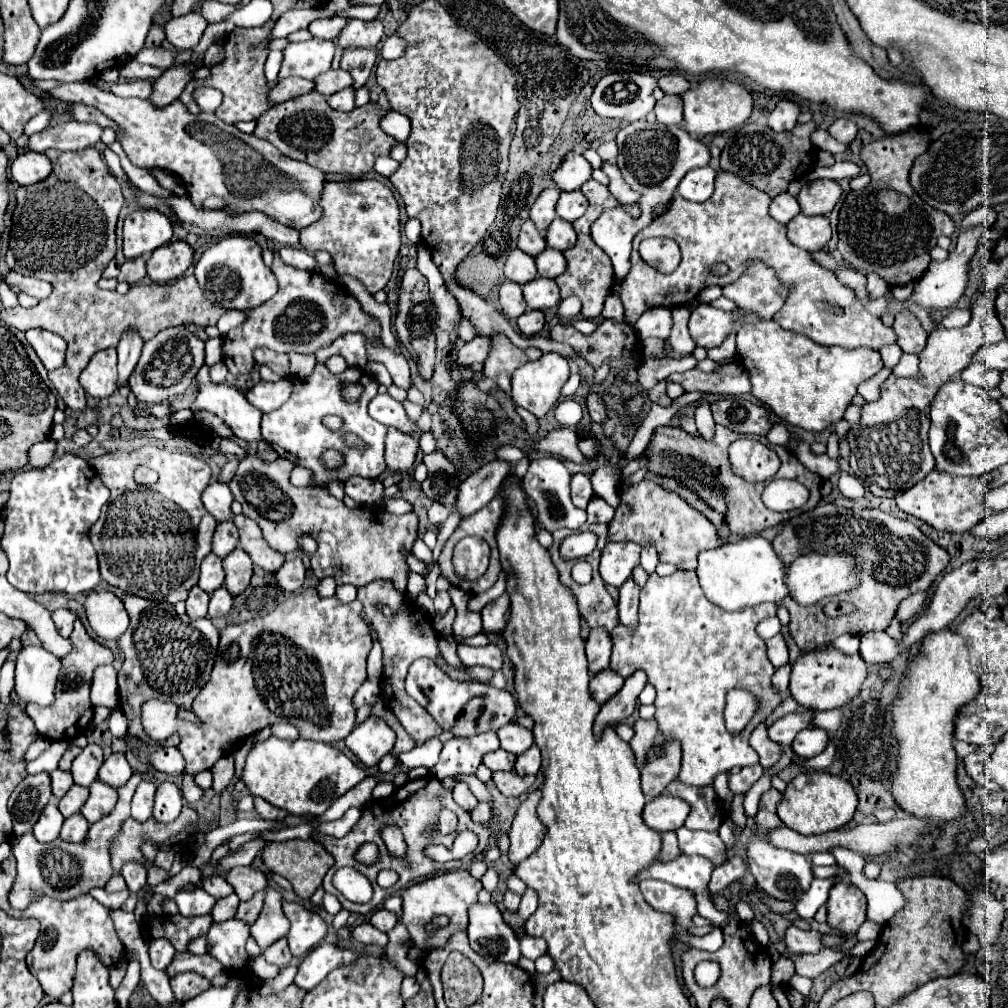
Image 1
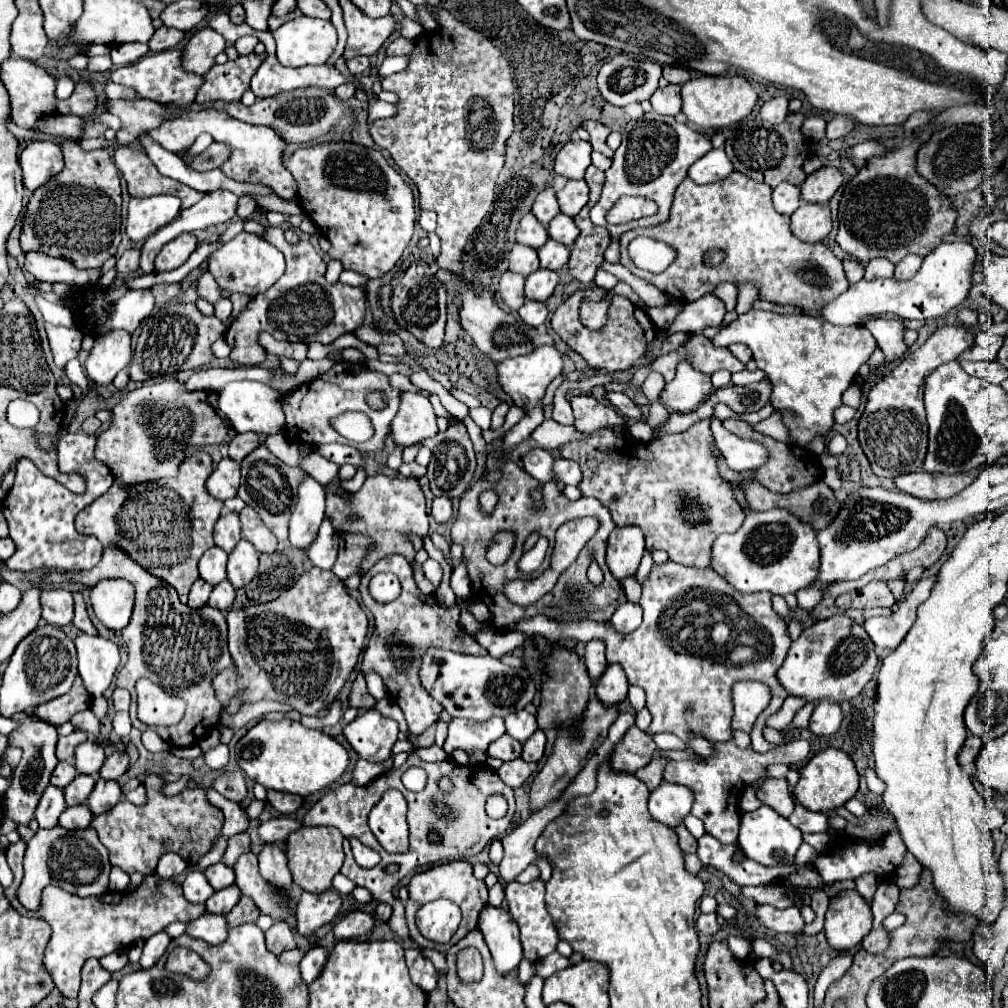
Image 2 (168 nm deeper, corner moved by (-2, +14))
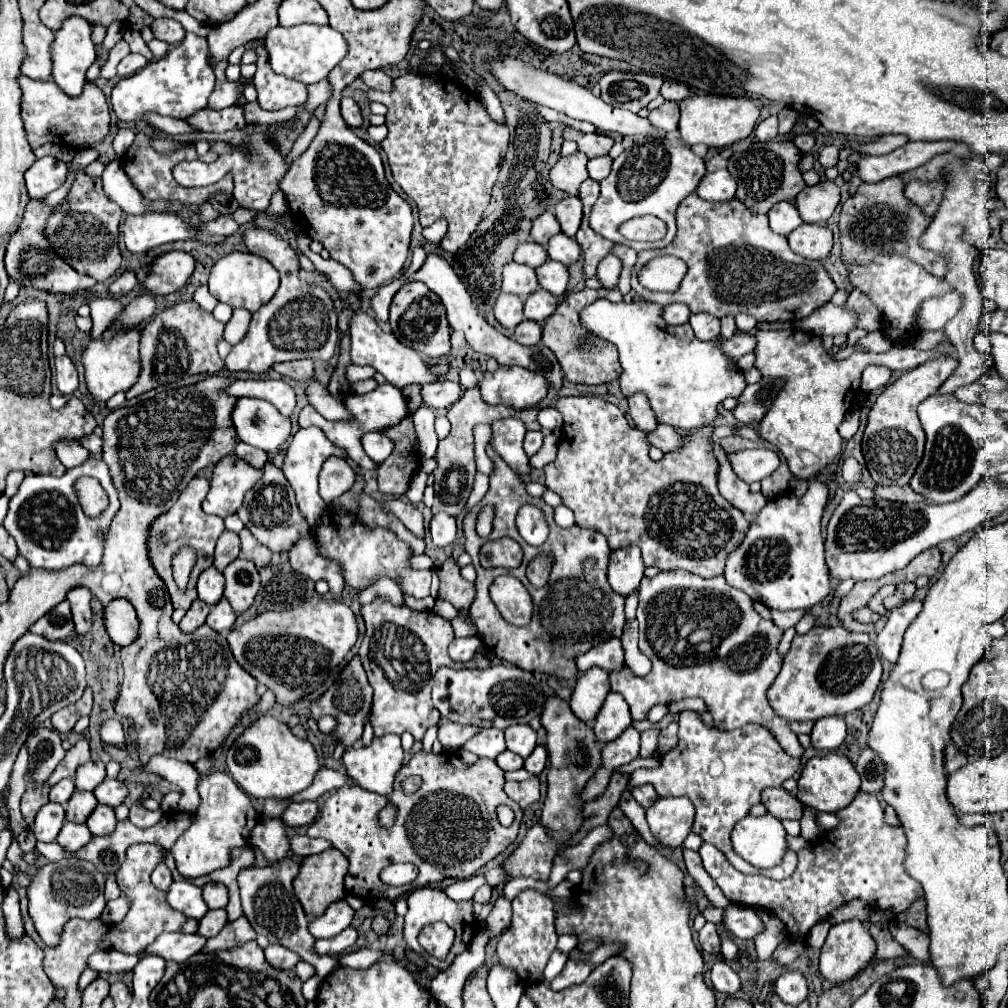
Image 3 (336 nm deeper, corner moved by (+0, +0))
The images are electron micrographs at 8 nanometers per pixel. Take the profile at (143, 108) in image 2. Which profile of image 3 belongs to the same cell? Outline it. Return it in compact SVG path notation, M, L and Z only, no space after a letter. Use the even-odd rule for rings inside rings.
M230 106L224 110L210 110L204 108L188 118L192 126L198 126L204 134L222 134L228 130L244 130L244 110L242 106Z

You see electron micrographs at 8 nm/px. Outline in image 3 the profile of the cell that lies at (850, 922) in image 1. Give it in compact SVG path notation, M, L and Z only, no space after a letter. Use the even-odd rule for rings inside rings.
M848 920L842 924L834 924L828 932L828 938L822 946L820 954L820 974L830 984L842 984L854 978L860 970L864 970L876 954L876 944L868 932L868 928L860 920Z

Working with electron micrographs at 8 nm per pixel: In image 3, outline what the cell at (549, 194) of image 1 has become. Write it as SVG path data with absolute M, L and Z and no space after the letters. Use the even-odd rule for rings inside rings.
M544 212L540 214L534 224L532 224L532 230L530 230L530 238L540 244L540 246L546 246L548 240L552 236L556 236L560 232L560 224L556 220L556 216L552 212Z

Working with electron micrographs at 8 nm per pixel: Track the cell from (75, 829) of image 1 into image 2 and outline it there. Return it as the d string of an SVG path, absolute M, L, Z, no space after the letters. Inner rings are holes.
M86 804L66 808L60 816L60 826L66 830L84 830L90 826L90 822L92 822L92 812L88 810Z

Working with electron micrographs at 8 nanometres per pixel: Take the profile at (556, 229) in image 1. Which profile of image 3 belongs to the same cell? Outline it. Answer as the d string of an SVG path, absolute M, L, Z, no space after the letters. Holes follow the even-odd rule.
M560 232L548 242L548 258L570 266L580 258L580 246L576 244L574 238L568 238L566 234Z

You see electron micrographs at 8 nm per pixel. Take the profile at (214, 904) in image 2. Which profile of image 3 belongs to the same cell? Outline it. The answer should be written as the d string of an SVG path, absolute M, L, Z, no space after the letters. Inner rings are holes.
M208 910L206 916L200 920L198 926L198 934L204 938L212 938L216 936L224 926L226 926L226 912L224 910Z

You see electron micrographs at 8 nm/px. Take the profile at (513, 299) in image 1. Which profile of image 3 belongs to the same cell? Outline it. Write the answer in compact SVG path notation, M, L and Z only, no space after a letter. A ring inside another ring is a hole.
M500 294L494 306L494 316L506 330L512 330L524 320L522 306L524 306L524 300L520 296Z

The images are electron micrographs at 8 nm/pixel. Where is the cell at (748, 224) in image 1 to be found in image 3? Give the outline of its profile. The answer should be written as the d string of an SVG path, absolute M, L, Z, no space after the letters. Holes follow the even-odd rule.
M690 194L678 206L676 224L678 232L674 242L660 252L640 252L636 268L642 268L656 256L670 254L684 260L688 264L688 272L678 292L644 290L638 282L638 276L632 274L632 288L648 302L658 302L664 306L672 302L684 302L690 306L692 314L708 312L718 318L744 312L754 316L758 322L792 322L810 316L836 292L836 284L820 262L794 254L786 236L770 230L766 214L752 214L736 198L730 202L706 202L700 196Z

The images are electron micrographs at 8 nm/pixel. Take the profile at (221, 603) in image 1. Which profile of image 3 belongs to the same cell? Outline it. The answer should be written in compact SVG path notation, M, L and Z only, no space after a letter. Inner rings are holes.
M222 598L218 604L214 604L210 608L210 614L208 614L208 620L206 620L206 624L212 630L220 632L220 634L230 632L232 626L234 626L234 622L236 622L236 612L230 608L230 604L228 604L226 598Z

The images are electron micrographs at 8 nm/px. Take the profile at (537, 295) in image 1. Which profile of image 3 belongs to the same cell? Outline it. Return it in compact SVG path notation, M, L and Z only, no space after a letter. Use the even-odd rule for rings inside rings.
M538 288L526 298L524 304L524 316L534 322L544 322L548 316L552 316L558 308L558 298L552 296L550 292Z

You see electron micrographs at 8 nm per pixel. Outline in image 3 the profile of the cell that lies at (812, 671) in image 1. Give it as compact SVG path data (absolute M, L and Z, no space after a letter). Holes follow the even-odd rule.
M812 626L806 634L796 634L792 648L782 662L782 670L768 690L768 702L776 716L788 722L820 720L826 716L844 716L868 704L882 678L882 662L876 654L872 656L868 652L870 648L874 648L874 644L868 634L856 634L842 626Z

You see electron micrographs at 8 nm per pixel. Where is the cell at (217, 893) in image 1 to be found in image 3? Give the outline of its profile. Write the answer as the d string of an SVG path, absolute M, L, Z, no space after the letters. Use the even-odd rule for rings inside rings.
M208 882L202 890L204 890L202 898L204 898L208 908L212 908L212 910L214 908L226 908L226 904L228 904L228 890L226 890L224 884Z

